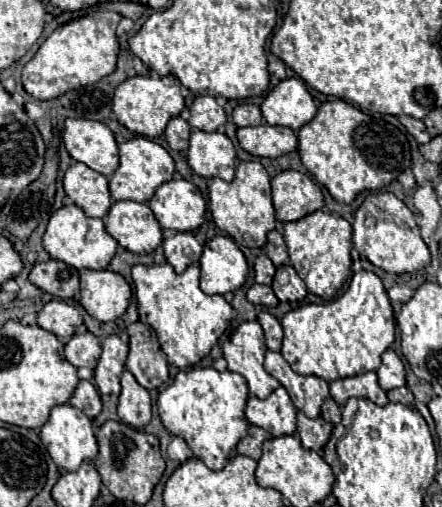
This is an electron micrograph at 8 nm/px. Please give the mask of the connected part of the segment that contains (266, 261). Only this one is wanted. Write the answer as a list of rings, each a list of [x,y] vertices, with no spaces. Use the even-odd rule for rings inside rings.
[[[259,255],[253,263],[253,269],[255,269],[255,281],[257,283],[271,285],[273,275],[275,275],[275,265],[271,263],[271,259],[267,255]]]

